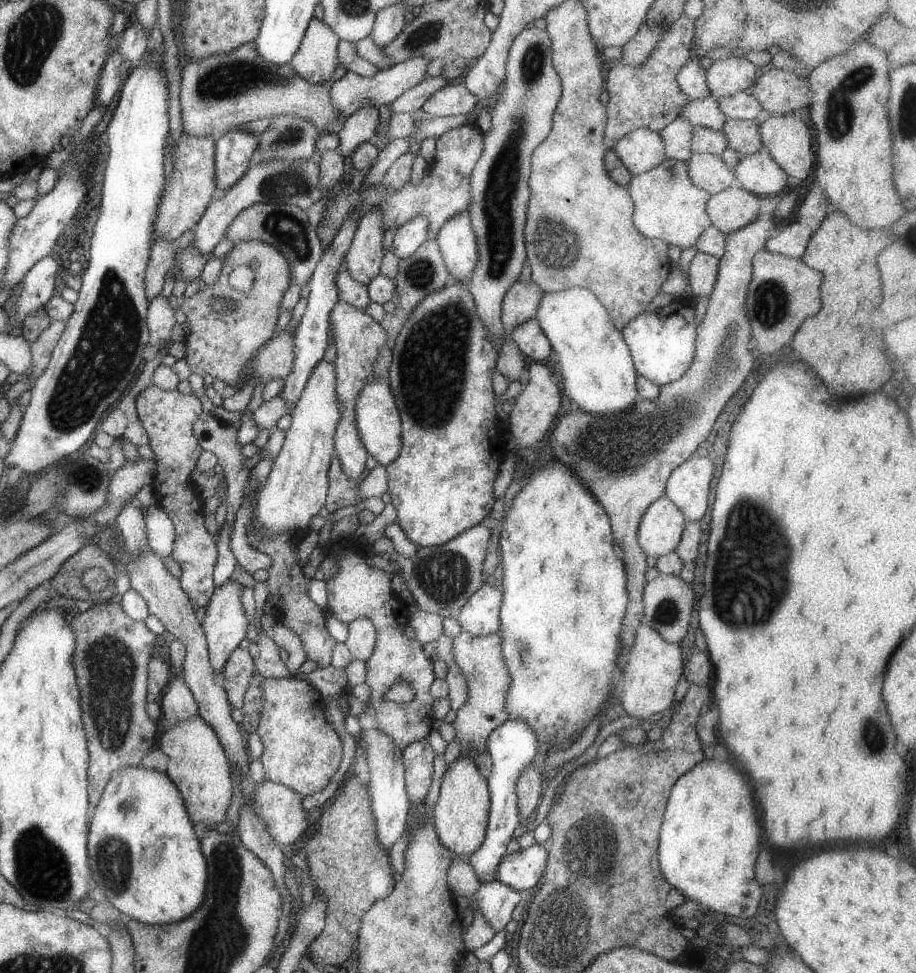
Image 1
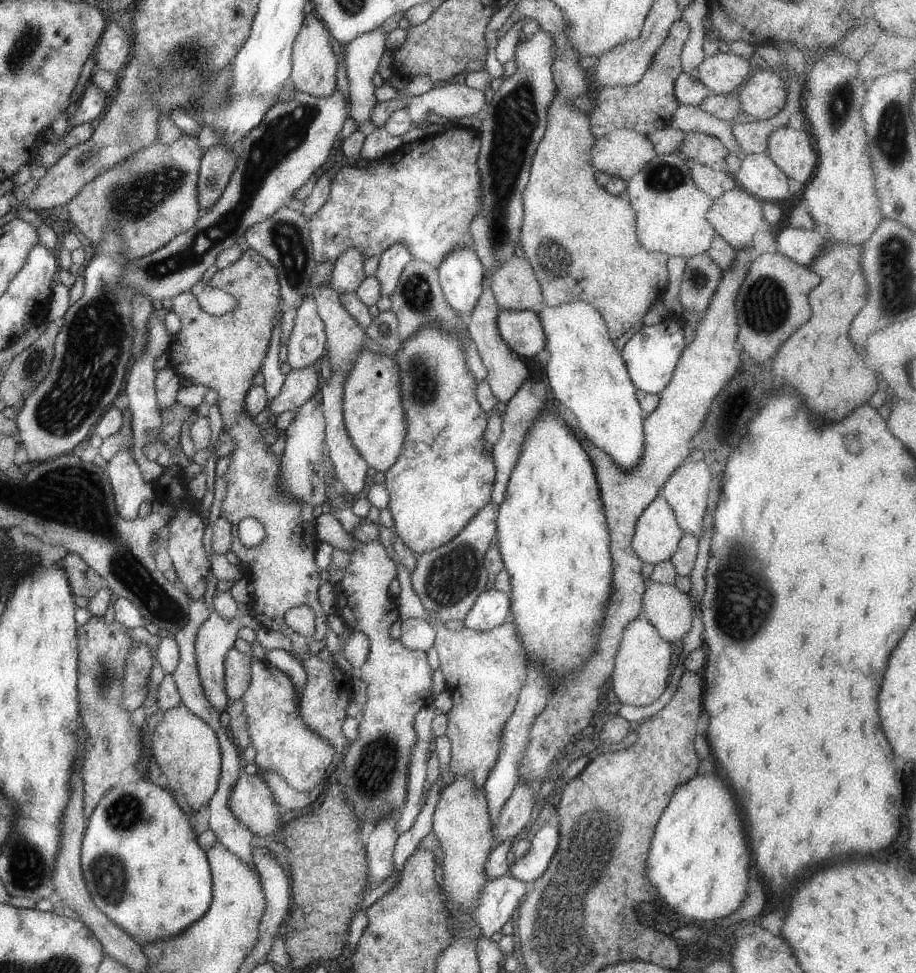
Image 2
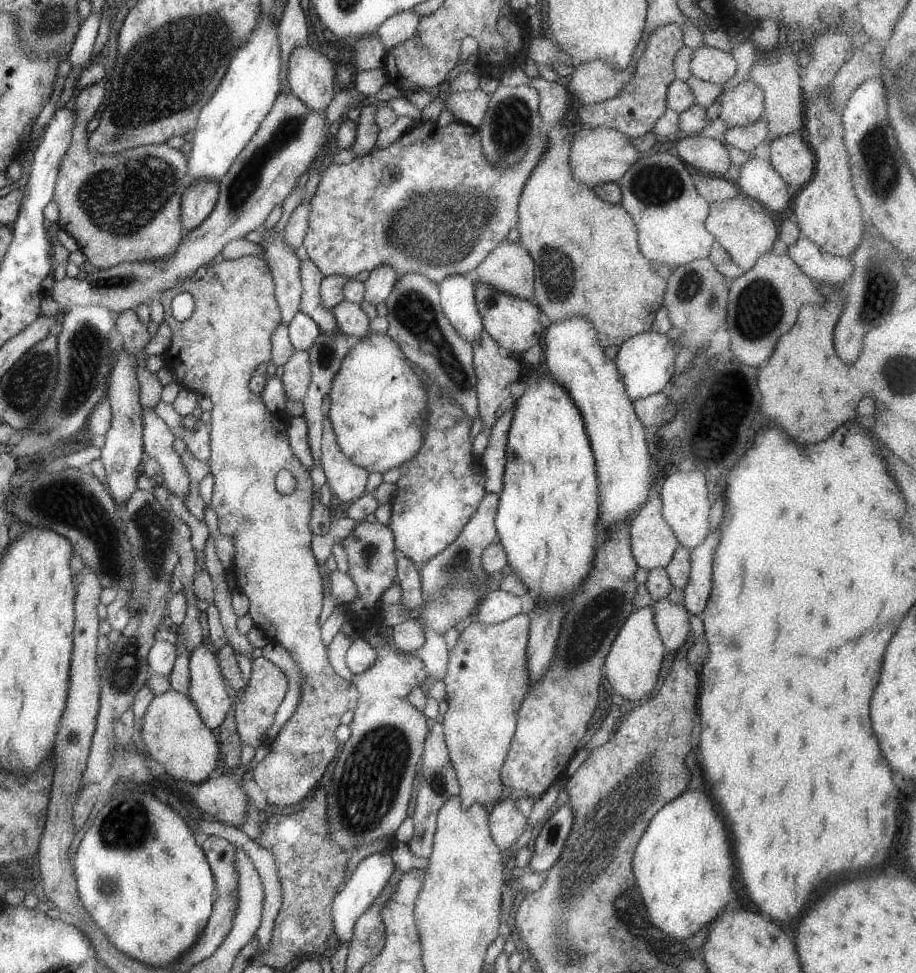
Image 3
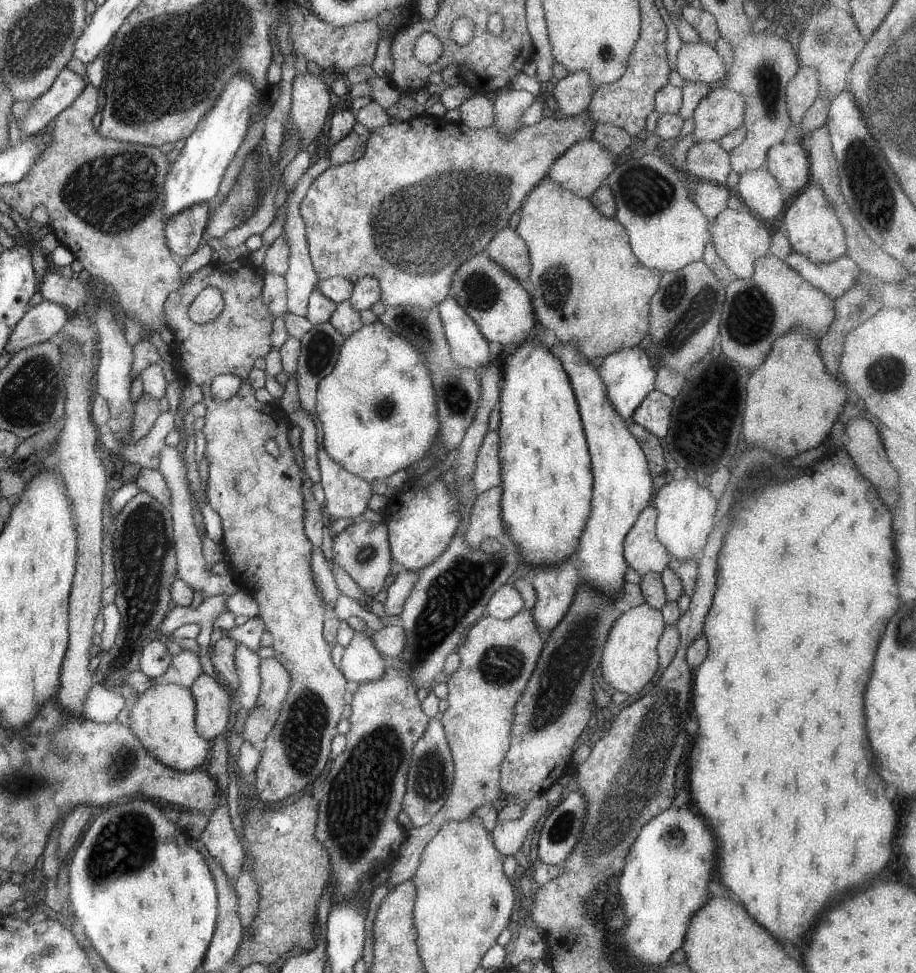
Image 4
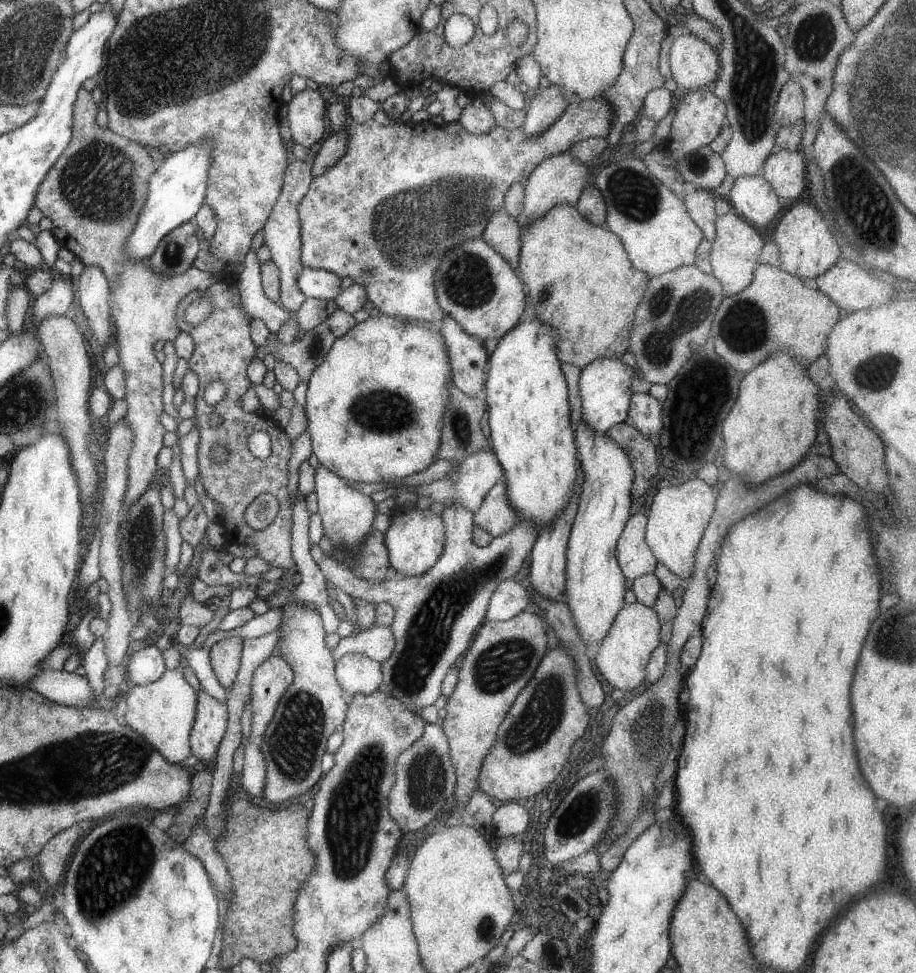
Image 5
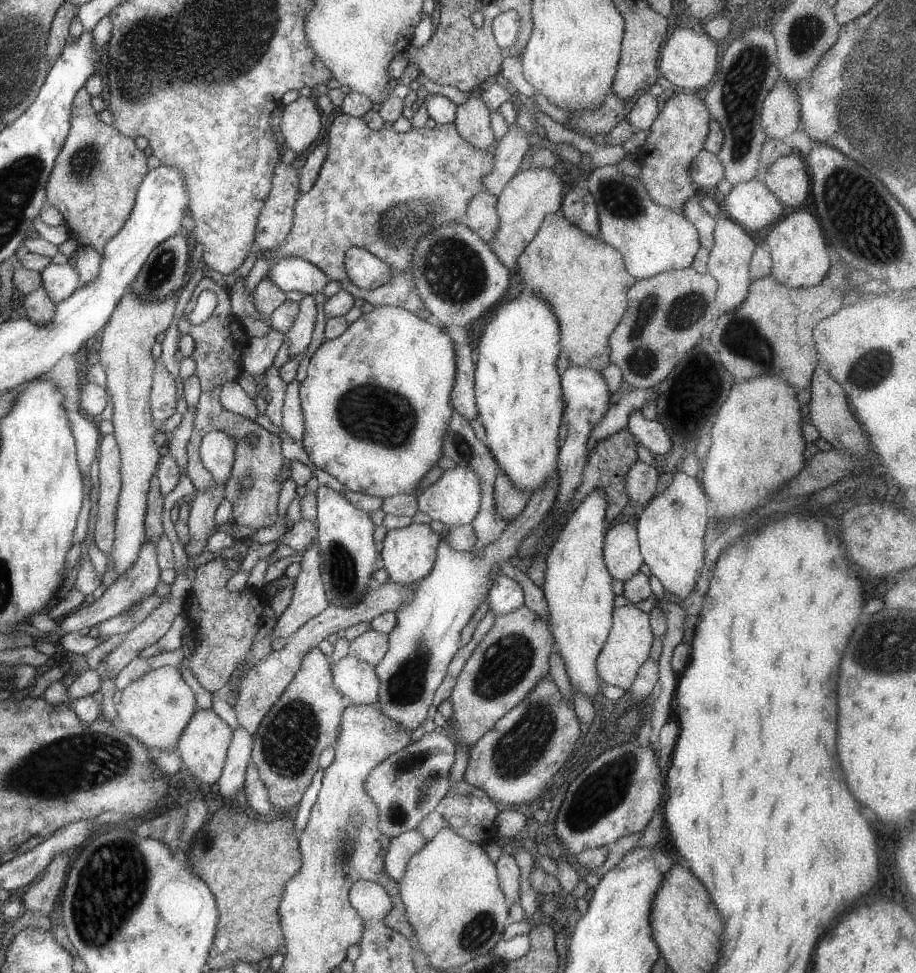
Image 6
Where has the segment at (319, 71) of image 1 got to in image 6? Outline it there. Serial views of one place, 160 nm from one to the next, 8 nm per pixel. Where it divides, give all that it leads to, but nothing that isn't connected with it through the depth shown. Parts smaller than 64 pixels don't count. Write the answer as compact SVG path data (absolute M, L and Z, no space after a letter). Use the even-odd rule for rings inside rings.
M299 96L283 106L276 133L283 137L287 148L300 154L311 146L311 142L315 142L321 126L313 96Z

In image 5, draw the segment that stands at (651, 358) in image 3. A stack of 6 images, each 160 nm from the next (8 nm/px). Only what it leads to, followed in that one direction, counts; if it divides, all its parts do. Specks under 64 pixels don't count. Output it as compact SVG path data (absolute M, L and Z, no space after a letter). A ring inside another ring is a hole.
M600 358L586 364L579 374L578 395L582 404L581 421L592 431L604 433L610 426L627 421L631 379L637 370L618 358Z

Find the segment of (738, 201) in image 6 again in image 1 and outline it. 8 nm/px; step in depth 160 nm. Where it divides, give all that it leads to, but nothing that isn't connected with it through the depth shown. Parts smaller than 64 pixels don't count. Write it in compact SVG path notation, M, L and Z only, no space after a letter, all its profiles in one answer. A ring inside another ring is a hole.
M767 154L740 156L733 170L735 184L753 195L774 197L782 195L786 188L785 172Z

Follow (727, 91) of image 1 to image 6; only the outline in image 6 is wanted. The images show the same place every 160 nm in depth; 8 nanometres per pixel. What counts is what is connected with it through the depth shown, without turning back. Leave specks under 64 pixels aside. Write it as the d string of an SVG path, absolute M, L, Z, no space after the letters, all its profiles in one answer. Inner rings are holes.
M697 27L692 29L676 28L665 40L658 53L658 74L675 84L679 91L696 92L705 86L718 70L716 42L701 32Z

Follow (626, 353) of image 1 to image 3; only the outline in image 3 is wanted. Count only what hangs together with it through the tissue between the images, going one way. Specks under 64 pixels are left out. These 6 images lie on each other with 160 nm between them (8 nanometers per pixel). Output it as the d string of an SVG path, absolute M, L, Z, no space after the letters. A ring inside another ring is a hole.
M573 315L551 321L543 336L545 348L545 366L553 381L557 381L575 408L581 415L586 437L588 438L596 466L598 480L599 510L597 529L606 532L606 528L613 523L627 522L642 504L653 495L655 486L653 468L651 467L650 450L648 448L647 429L635 414L631 399L625 392L620 374L617 372L614 360L610 360L603 353L595 327L585 317Z

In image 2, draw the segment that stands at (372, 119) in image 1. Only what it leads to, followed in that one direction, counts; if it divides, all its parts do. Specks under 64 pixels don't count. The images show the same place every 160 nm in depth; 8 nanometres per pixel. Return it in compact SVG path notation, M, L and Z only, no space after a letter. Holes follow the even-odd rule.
M375 27L366 33L356 36L351 42L348 42L344 47L344 63L346 66L346 75L348 78L348 118L354 120L357 128L366 130L369 126L370 114L372 108L377 102L373 90L375 86L371 83L371 77L375 74L375 68L381 54L385 49L385 37L387 32L382 31L379 27Z

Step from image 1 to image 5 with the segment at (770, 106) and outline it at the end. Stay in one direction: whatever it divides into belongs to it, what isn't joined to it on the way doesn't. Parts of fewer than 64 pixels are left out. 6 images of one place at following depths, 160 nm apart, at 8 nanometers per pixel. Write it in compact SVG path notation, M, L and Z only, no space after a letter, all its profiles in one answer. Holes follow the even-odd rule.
M703 89L688 91L680 99L666 136L667 142L669 142L669 152L676 162L676 166L685 154L693 153L698 148L708 145L717 136L720 128L725 124L725 113L725 103L710 91Z

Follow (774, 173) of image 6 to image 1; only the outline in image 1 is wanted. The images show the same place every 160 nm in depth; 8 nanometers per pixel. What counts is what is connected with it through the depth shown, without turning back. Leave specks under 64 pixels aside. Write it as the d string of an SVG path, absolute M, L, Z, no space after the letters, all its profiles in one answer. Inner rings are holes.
M789 113L772 115L767 120L763 120L758 128L762 145L767 148L770 158L785 172L786 176L791 176L795 180L810 178L816 155L811 146L812 132L808 121L799 120L797 116Z

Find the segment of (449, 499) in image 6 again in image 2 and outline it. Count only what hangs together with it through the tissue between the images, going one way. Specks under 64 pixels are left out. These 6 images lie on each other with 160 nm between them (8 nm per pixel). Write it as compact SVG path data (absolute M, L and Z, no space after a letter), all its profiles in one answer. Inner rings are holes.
M525 379L520 387L511 395L511 398L505 403L505 410L502 414L501 433L499 440L492 445L492 457L494 462L494 481L490 494L490 501L499 506L503 502L505 489L511 469L517 462L522 442L524 441L525 433L532 425L532 422L540 415L543 408L547 408L546 402L533 394L533 381Z

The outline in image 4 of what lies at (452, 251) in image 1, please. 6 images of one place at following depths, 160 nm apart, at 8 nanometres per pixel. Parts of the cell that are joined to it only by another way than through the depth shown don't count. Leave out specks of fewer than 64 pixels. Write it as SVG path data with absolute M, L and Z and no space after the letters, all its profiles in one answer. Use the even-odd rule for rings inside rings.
M447 295L435 306L453 360L464 369L478 370L491 362L487 340L464 308Z

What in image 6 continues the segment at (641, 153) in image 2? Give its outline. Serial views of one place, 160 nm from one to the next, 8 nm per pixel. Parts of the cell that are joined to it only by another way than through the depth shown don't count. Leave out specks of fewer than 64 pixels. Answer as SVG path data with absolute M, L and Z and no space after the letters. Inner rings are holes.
M529 167L519 170L496 197L498 225L490 245L493 254L508 268L514 268L516 258L538 231L546 214L559 213L564 189L559 175L550 167Z

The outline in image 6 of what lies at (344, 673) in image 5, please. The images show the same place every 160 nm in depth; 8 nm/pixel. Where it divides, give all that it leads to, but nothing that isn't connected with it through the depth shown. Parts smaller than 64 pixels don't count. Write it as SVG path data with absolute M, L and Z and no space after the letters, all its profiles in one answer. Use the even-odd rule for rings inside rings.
M345 655L330 665L336 689L349 703L364 705L378 699L380 680L374 666Z

